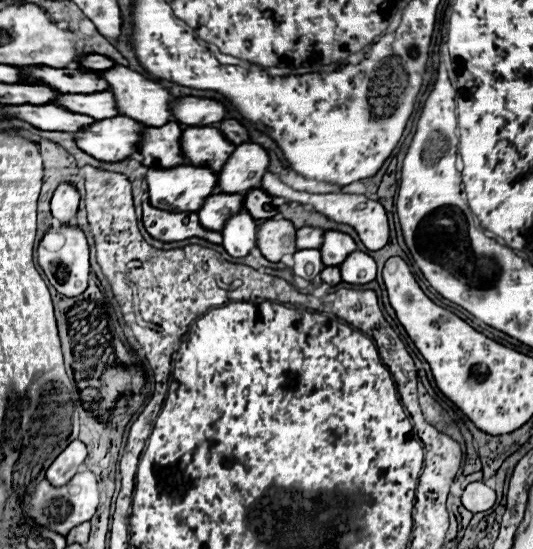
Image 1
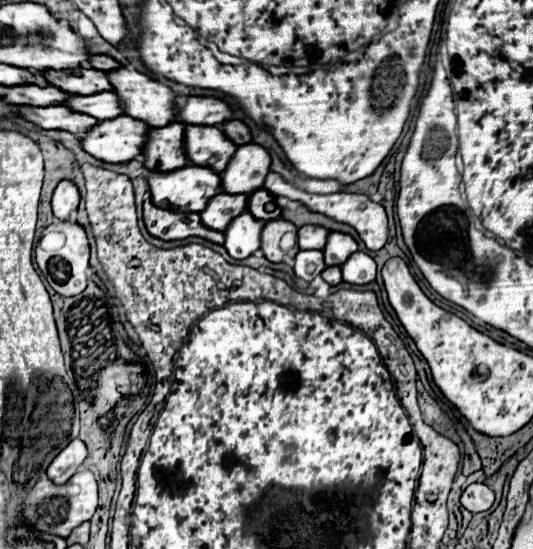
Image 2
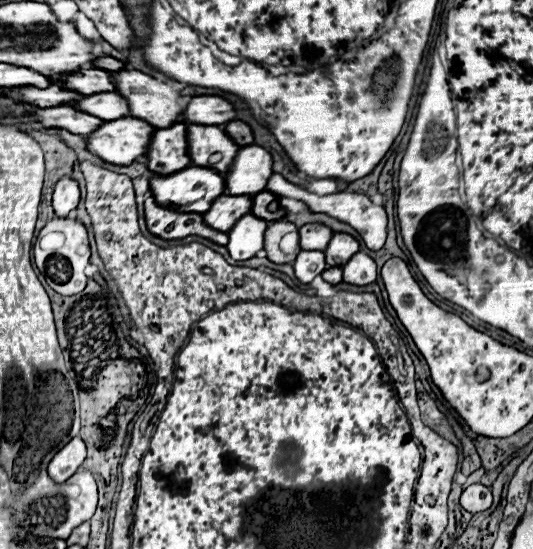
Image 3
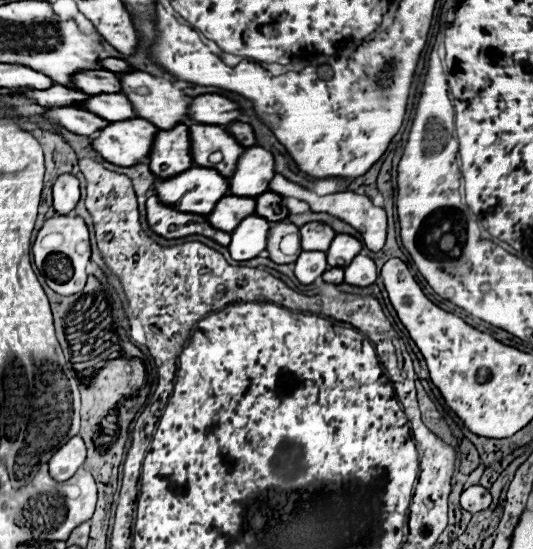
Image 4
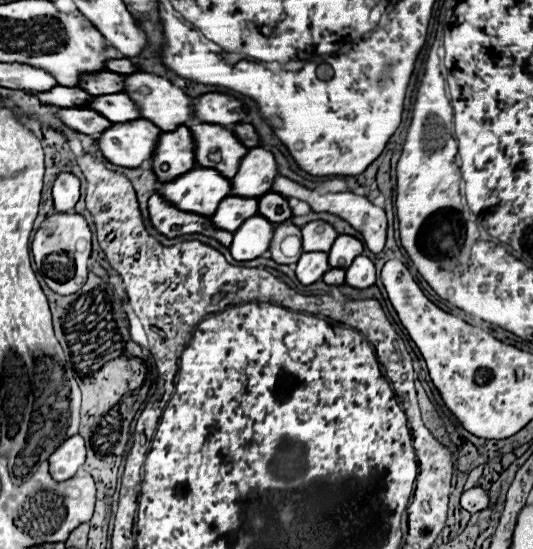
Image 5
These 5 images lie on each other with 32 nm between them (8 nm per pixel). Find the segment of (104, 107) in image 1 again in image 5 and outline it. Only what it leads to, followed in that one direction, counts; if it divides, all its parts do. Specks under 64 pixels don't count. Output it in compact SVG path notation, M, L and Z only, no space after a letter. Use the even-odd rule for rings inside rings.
M102 94L96 96L86 104L86 108L98 112L100 116L108 118L110 122L124 122L124 120L136 120L140 118L136 104L124 94Z

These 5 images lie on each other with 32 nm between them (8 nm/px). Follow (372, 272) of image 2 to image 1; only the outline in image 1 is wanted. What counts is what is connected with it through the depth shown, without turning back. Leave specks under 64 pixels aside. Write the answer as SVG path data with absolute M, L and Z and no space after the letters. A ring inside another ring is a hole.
M354 250L340 264L340 274L348 284L366 284L376 278L376 262L368 254Z

